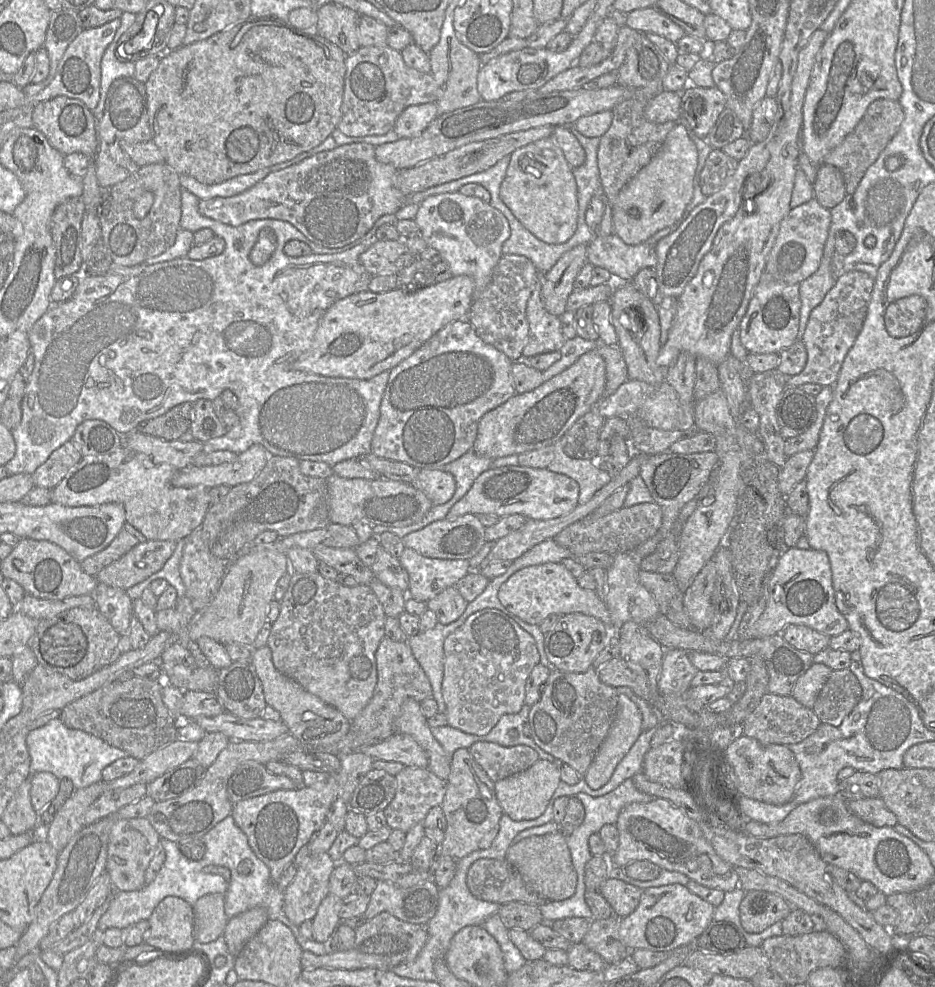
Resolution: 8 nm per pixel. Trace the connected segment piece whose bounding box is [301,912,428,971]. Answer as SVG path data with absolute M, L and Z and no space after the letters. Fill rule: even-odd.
M381 912L374 918L356 927L354 945L347 950L317 955L303 950L301 967L303 970L316 968L355 970L361 968L377 968L391 970L401 964L410 964L416 960L424 947L428 932L426 925L405 922L388 912Z

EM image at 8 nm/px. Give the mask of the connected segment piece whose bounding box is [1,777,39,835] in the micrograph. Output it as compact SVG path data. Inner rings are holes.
M29 777L20 785L1 817L1 822L7 826L12 835L32 831L38 825L39 817L32 807L30 789Z

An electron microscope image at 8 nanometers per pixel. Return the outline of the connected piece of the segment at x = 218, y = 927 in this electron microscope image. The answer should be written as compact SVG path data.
M212 893L200 897L193 906L194 939L210 943L224 934L228 917L224 909L223 893Z

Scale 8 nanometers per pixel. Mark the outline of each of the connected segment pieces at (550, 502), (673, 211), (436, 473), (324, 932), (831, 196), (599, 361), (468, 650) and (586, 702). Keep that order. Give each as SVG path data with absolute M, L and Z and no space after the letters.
M506 466L491 468L474 481L470 490L449 510L446 520L453 520L465 514L495 514L500 518L520 514L528 520L549 520L571 513L579 505L578 483L547 468Z
M677 124L652 160L620 190L611 206L614 233L626 244L634 246L680 220L693 198L697 164L697 147L687 129Z
M421 469L412 485L422 491L434 506L449 501L456 490L453 475L442 470Z
M329 893L318 907L317 913L312 919L313 939L324 943L340 924L339 912L343 899Z
M822 164L818 167L813 188L814 197L829 210L842 202L847 195L843 174L833 165Z
M597 349L580 356L560 374L532 391L515 394L479 421L471 451L491 460L519 455L556 444L579 418L595 409L605 396L606 365Z
M486 608L470 615L444 641L445 664L442 695L447 724L462 732L486 735L505 714L518 713L525 704L525 685L532 669L540 663L534 638L513 619L497 609Z
M593 667L583 673L552 669L540 699L529 710L531 738L583 777L616 717L618 695L615 688L601 682Z

